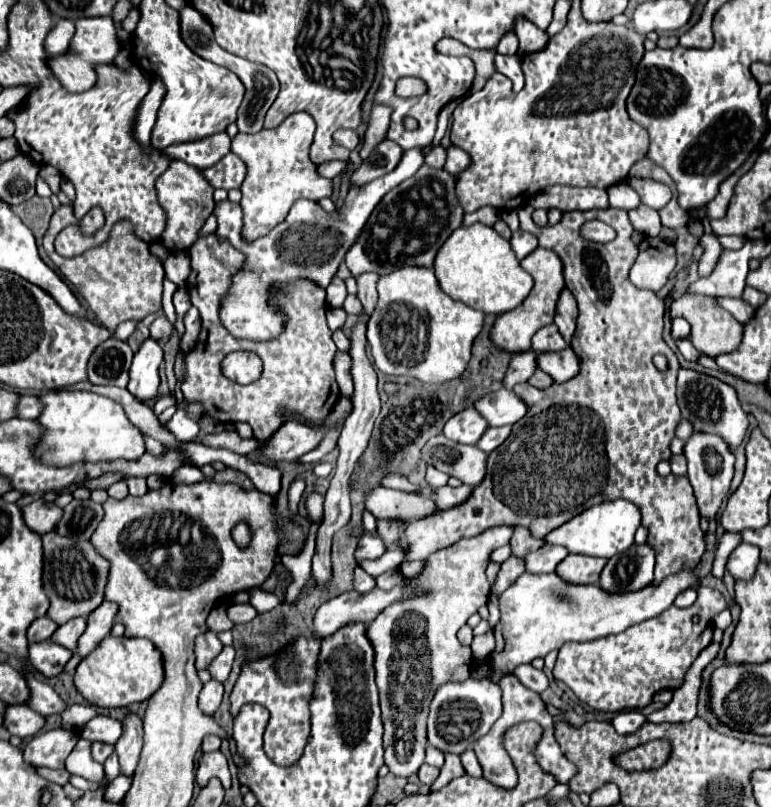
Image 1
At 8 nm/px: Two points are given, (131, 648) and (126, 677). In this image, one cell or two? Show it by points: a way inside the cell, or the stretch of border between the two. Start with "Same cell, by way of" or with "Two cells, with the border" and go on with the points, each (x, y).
Same cell, by way of (130, 672)

